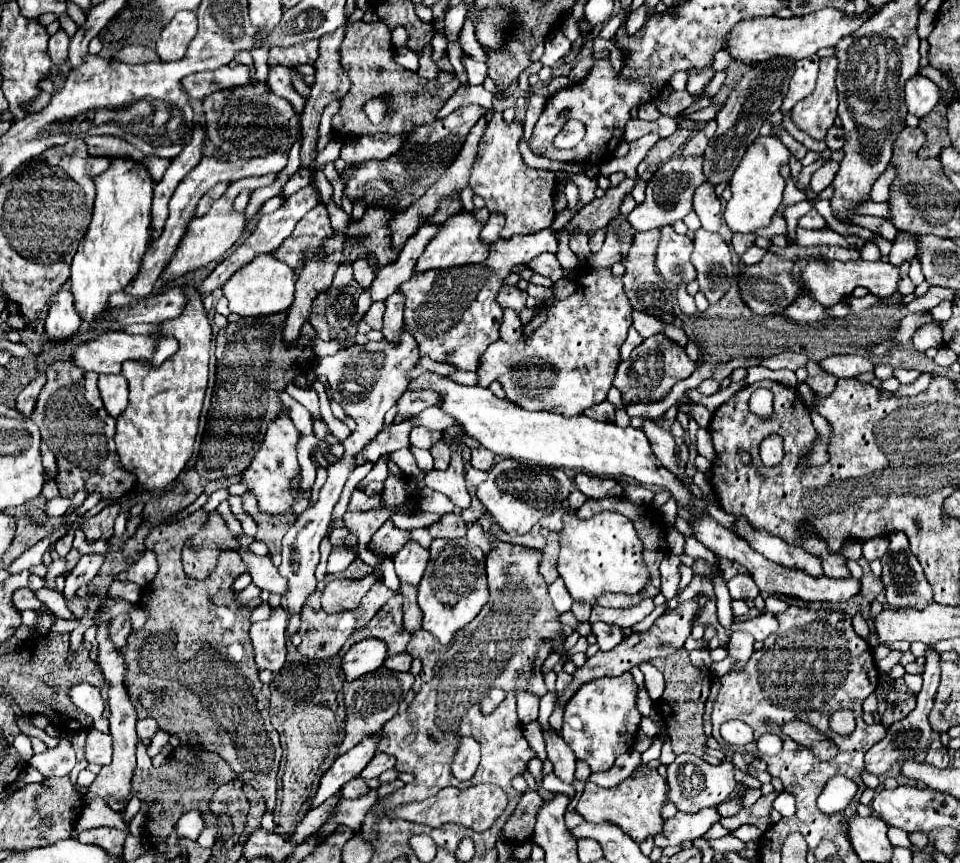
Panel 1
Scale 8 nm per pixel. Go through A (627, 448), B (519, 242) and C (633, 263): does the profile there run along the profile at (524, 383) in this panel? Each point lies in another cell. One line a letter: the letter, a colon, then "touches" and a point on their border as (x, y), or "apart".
A: touches (541, 410)
B: touches (483, 353)
C: touches (625, 293)

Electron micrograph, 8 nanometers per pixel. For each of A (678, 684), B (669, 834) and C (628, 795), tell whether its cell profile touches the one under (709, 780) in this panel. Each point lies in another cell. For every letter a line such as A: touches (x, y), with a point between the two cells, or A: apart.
A: touches (689, 752)
B: touches (696, 811)
C: touches (668, 787)

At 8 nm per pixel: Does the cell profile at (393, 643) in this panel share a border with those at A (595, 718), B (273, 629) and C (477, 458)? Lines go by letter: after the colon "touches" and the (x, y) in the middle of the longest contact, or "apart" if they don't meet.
A: apart
B: apart
C: apart

